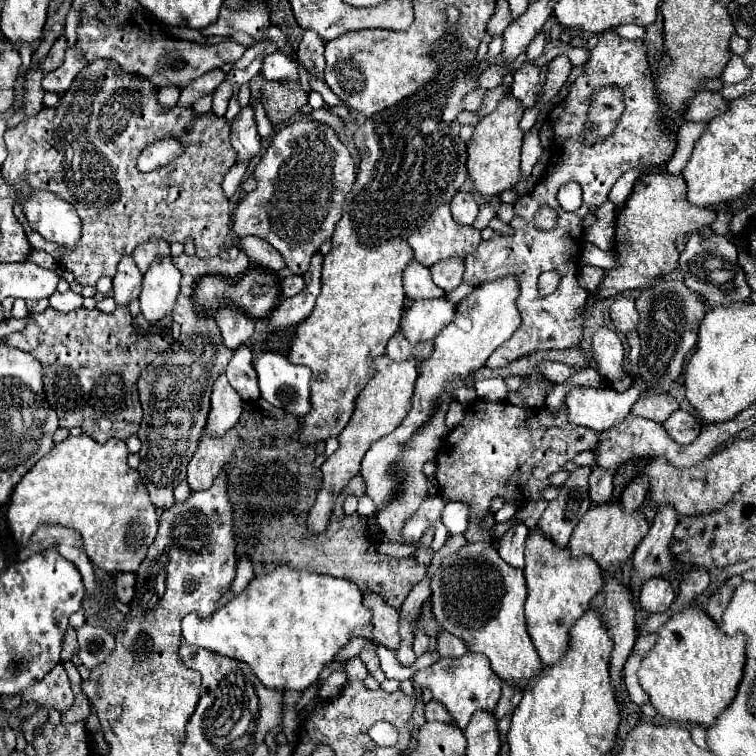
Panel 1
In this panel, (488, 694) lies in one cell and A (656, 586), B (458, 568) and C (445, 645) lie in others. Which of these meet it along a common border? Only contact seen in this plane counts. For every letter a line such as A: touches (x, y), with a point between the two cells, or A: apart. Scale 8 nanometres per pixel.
A: apart
B: touches (489, 662)
C: touches (455, 657)

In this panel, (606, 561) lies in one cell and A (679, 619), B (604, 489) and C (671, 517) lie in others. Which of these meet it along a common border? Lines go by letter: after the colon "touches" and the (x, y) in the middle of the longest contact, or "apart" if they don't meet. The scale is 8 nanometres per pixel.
A: apart
B: touches (601, 503)
C: touches (642, 538)

